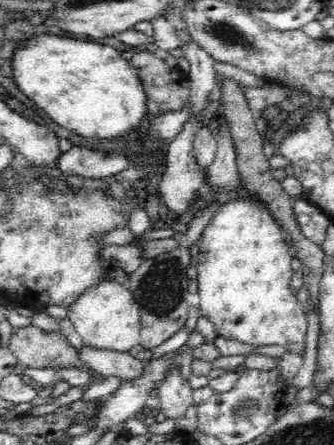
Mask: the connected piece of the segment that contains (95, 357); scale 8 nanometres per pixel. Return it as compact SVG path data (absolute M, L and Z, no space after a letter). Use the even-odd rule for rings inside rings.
M84 345L78 356L87 368L104 377L119 377L125 382L143 375L144 363L132 357L129 352L95 350Z

